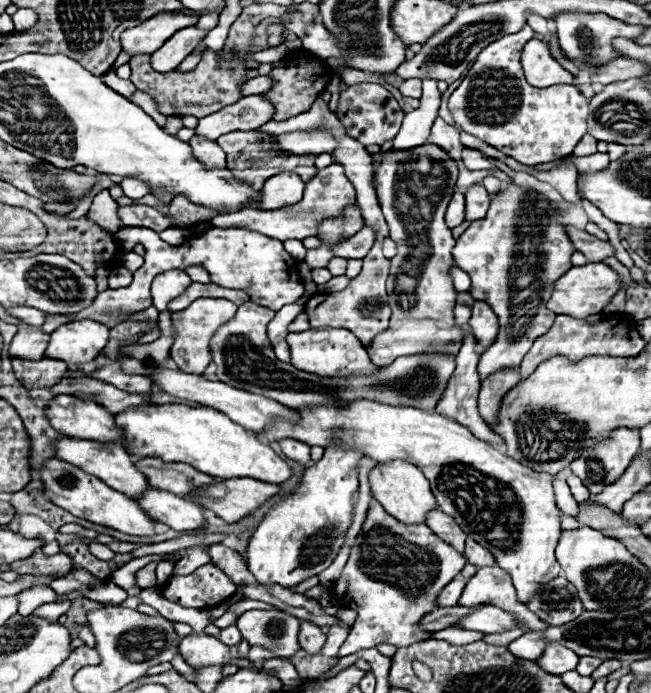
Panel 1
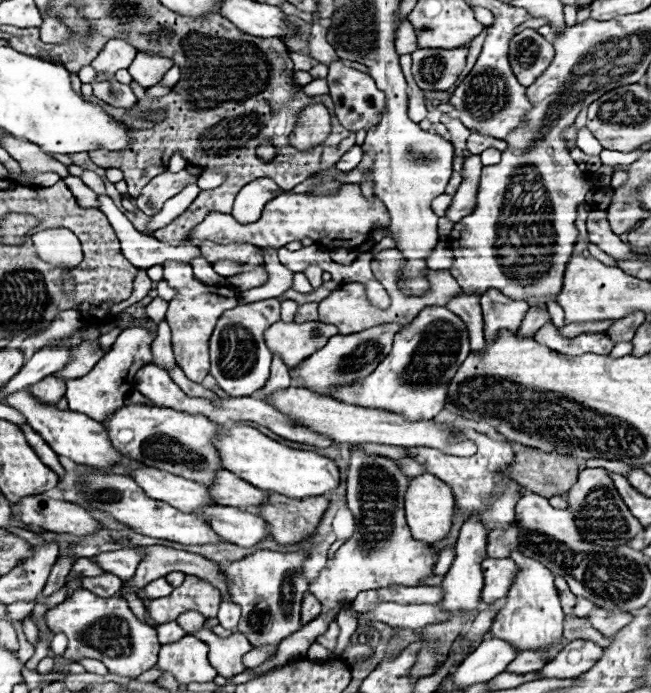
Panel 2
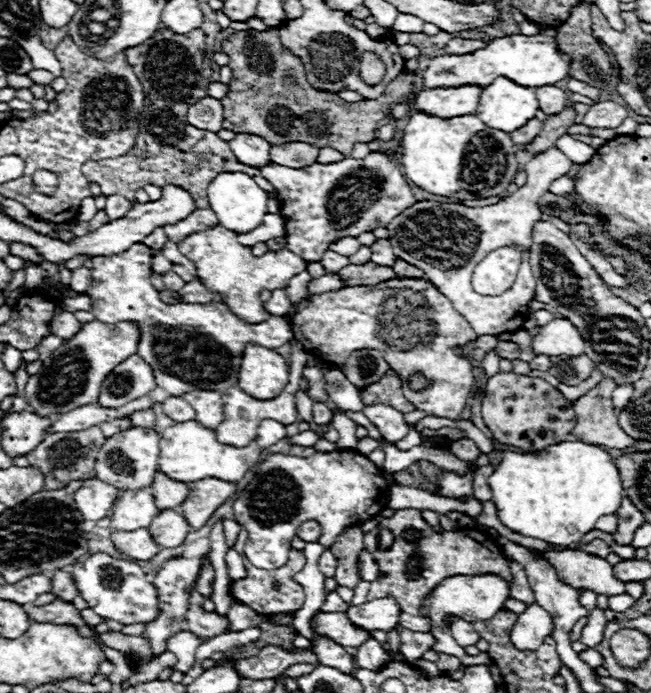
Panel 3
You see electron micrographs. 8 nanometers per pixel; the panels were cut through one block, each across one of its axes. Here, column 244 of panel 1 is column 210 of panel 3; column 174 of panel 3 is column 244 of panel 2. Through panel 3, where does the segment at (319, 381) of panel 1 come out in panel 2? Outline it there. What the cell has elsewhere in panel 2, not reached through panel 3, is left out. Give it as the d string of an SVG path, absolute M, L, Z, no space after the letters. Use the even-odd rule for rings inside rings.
M276 298L238 304L232 310L226 310L210 338L210 374L216 378L218 386L236 396L236 394L254 394L258 392L270 378L268 372L268 346L264 344L264 330L272 326L272 322L280 320L280 302Z

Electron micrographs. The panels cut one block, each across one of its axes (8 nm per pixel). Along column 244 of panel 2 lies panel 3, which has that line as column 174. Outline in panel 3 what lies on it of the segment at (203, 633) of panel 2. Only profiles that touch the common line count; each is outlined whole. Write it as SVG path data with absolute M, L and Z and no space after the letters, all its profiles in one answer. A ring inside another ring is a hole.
M180 632L176 634L176 638L172 638L172 642L168 642L168 652L174 652L178 658L178 664L172 670L180 670L180 672L188 672L196 658L196 648L200 646L200 640L194 634L188 632Z

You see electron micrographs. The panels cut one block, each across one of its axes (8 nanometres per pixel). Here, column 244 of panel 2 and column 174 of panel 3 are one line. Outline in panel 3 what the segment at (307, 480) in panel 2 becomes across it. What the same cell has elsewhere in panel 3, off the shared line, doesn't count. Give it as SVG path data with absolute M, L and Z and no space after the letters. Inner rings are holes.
M264 420L258 430L256 442L250 442L246 448L234 448L228 444L220 444L214 436L214 430L208 430L200 426L198 422L182 422L166 428L160 436L160 458L158 458L158 470L164 472L170 480L176 482L196 482L202 478L218 478L226 482L238 482L248 468L258 464L258 456L264 448L280 442L286 438L286 424L280 424L276 420Z

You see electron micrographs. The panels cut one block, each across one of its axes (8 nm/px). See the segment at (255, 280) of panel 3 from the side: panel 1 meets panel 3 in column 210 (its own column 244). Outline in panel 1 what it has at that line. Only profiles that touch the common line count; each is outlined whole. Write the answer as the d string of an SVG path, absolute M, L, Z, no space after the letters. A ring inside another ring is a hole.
M124 226L122 230L118 230L114 234L114 238L122 250L132 250L136 244L142 244L146 248L146 256L144 256L146 262L140 270L134 272L134 280L130 286L118 288L118 290L108 288L108 290L100 292L90 308L76 312L76 314L68 314L74 320L90 318L90 320L98 320L112 328L112 326L120 324L122 316L116 316L116 314L106 316L104 314L106 308L144 310L144 308L152 306L150 286L152 286L152 278L156 278L156 274L162 274L164 270L186 270L190 266L202 266L210 274L210 280L214 284L224 286L224 288L244 290L252 302L272 308L272 310L280 310L282 306L286 306L288 302L294 302L296 298L300 298L304 294L302 292L304 284L298 276L298 260L292 258L284 250L280 240L274 240L260 232L252 232L246 228L210 228L202 236L190 238L182 246L170 246L170 244L162 242L158 232L154 232L150 228Z

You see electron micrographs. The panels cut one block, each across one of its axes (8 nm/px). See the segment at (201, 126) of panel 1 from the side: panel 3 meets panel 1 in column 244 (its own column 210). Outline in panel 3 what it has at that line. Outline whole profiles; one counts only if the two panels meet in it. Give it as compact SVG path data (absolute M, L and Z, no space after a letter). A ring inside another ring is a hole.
M204 96L188 110L188 124L200 130L218 132L222 130L222 120L224 120L224 106L220 104L220 100L212 96Z

